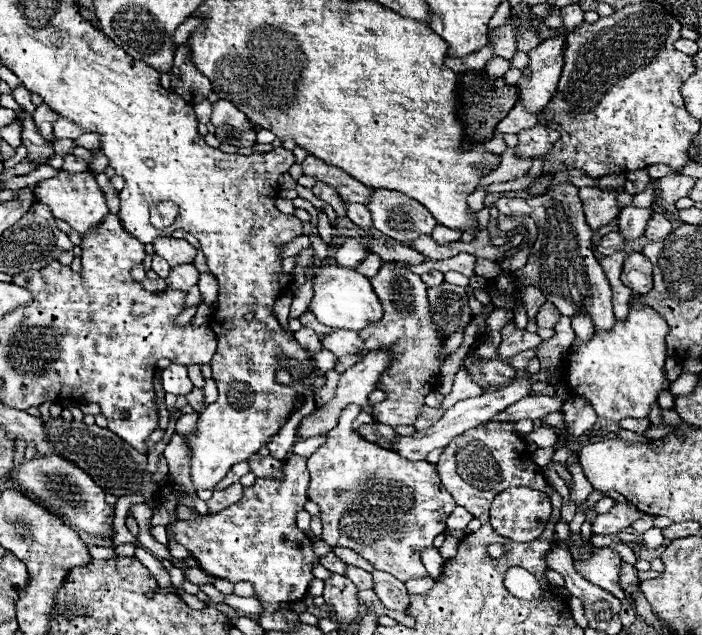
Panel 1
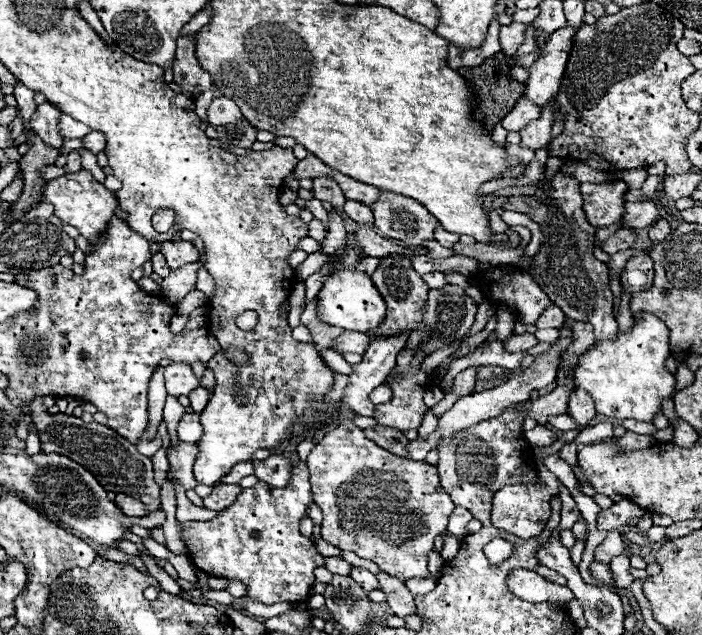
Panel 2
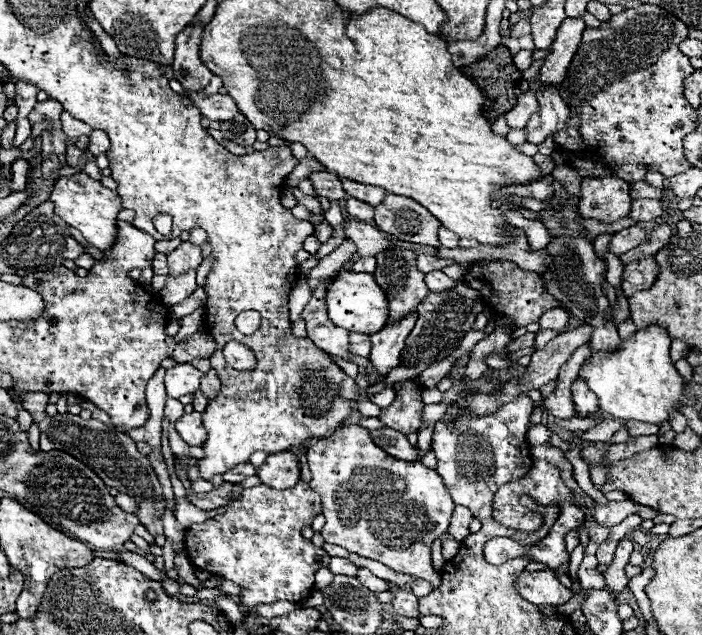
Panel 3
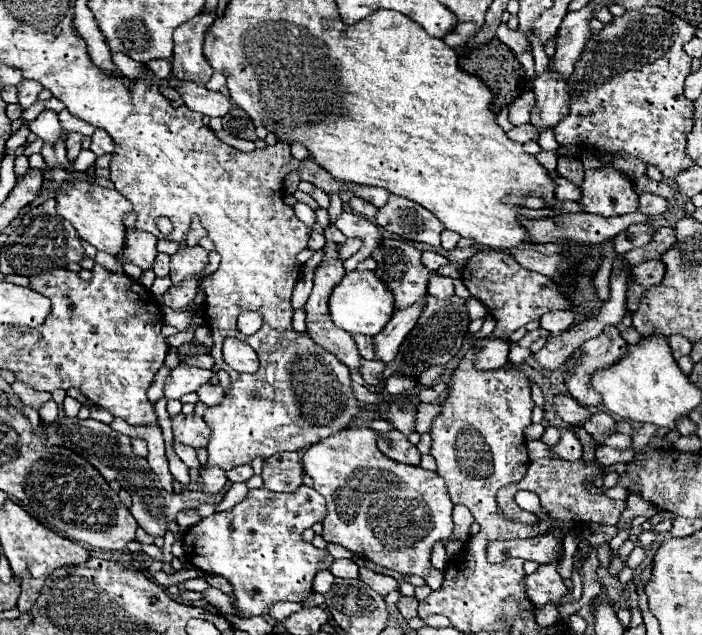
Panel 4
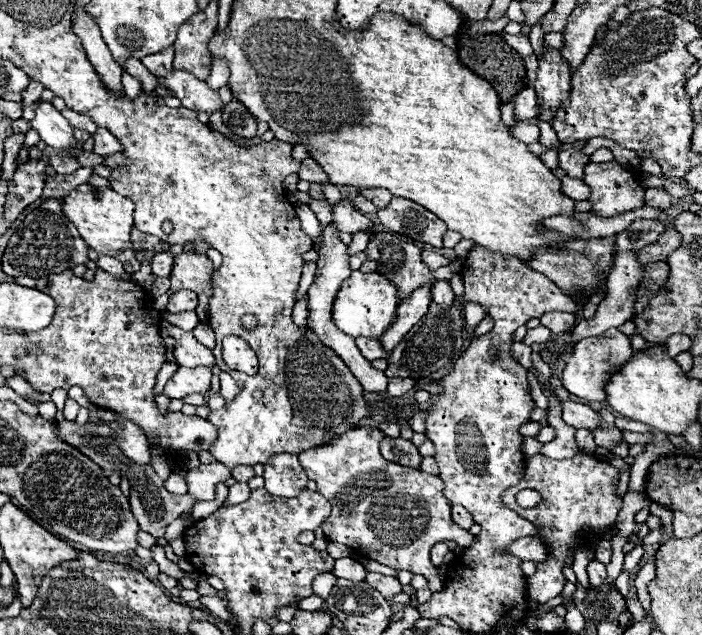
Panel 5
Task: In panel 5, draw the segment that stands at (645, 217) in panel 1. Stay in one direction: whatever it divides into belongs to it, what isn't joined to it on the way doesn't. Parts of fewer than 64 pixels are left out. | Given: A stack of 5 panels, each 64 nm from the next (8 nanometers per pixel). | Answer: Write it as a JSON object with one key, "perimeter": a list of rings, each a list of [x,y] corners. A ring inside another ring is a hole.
{"perimeter":[[[648,188],[646,190],[646,206],[666,210],[670,206],[670,202],[672,202],[672,196],[666,190],[660,190],[660,188]]]}

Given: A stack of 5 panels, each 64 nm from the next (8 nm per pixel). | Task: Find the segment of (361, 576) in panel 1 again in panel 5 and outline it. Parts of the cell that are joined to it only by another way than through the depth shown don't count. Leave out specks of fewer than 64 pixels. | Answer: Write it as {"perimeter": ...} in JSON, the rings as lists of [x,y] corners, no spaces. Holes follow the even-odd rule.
{"perimeter":[[[366,572],[366,582],[376,588],[386,600],[392,600],[396,594],[402,592],[402,584],[394,576],[384,576],[378,572]]]}

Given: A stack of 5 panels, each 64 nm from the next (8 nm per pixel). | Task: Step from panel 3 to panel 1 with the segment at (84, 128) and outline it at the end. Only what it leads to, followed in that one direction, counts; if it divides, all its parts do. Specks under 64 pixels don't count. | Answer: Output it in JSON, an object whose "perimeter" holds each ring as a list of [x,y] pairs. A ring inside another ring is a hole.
{"perimeter":[[[58,118],[54,122],[54,134],[56,134],[56,138],[76,140],[76,138],[80,138],[84,134],[84,130],[78,124],[74,124],[72,120],[68,120],[68,118]]]}

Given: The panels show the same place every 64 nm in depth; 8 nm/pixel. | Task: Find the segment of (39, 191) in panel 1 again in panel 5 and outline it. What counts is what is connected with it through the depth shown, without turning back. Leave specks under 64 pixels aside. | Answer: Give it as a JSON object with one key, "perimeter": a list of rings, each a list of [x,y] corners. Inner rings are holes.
{"perimeter":[[[82,184],[60,202],[62,202],[62,210],[66,218],[78,228],[80,236],[88,242],[90,248],[94,248],[98,254],[118,258],[130,274],[140,270],[140,262],[136,260],[132,242],[130,242],[130,232],[134,228],[134,218],[132,218],[134,202],[132,200],[120,196],[112,188],[92,188],[88,184]]]}

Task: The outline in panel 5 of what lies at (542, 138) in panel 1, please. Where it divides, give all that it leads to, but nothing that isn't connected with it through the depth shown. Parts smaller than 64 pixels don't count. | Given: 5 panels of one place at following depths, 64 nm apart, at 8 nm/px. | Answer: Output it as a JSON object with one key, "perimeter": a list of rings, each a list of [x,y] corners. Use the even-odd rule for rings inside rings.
{"perimeter":[[[542,46],[542,56],[538,60],[536,86],[538,102],[542,110],[562,108],[562,102],[570,98],[570,72],[560,50],[550,50]]]}

